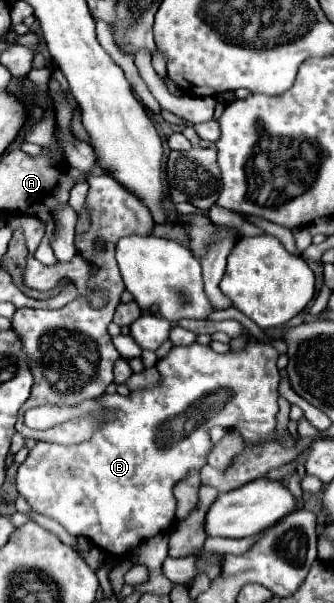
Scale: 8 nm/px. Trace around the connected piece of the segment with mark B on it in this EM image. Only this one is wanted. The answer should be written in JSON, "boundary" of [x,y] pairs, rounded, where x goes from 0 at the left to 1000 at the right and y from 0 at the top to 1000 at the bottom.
{"boundary":[[[775,564],[740,567],[740,574],[722,584],[680,584],[680,587],[650,587],[626,574],[602,574],[590,567],[578,567],[572,574],[518,574],[512,584],[470,600],[470,614],[482,620],[476,640],[434,643],[434,647],[404,647],[386,657],[314,653],[314,657],[302,657],[290,663],[249,667],[243,673],[225,673],[225,677],[171,677],[171,673],[153,673],[153,683],[207,683],[201,687],[207,697],[219,697],[219,693],[254,693],[254,690],[266,690],[266,683],[290,683],[290,677],[326,677],[326,680],[338,680],[338,693],[326,700],[308,700],[278,716],[278,723],[260,733],[225,736],[225,740],[183,740],[183,736],[153,736],[153,733],[111,733],[105,743],[87,750],[81,763],[57,773],[57,783],[51,783],[51,813],[57,813],[57,819],[69,819],[81,826],[81,833],[93,836],[93,842],[105,849],[171,862],[219,889],[254,889],[254,892],[266,892],[308,915],[320,915],[332,922],[368,922],[380,915],[398,915],[428,896],[440,896],[452,889],[470,889],[482,882],[500,882],[524,869],[518,862],[524,862],[530,829],[518,826],[518,809],[548,793],[560,793],[566,779],[602,779],[614,773],[620,753],[638,743],[638,733],[626,726],[626,713],[638,706],[662,706],[674,713],[698,713],[704,710],[728,723],[734,736],[757,736],[757,740],[787,736],[787,733],[829,733],[835,730],[835,720],[829,720],[829,683],[835,683],[835,677],[829,677],[829,660],[835,660],[829,640],[835,640],[841,624],[835,624],[835,614],[823,607],[829,594],[835,594],[835,584],[805,567],[775,567]]]}

